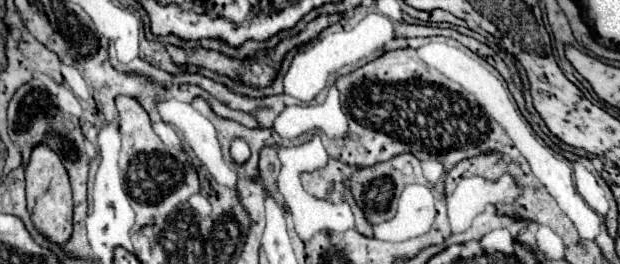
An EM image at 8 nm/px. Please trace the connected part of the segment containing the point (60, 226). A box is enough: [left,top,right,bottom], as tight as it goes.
[25,144,73,246]

